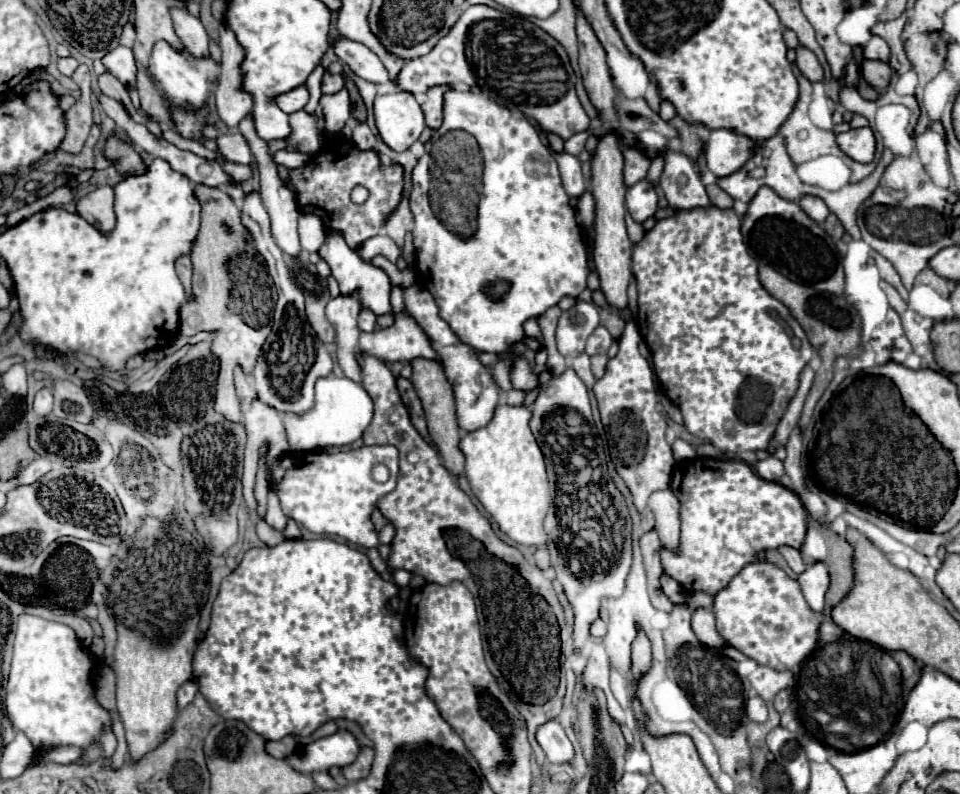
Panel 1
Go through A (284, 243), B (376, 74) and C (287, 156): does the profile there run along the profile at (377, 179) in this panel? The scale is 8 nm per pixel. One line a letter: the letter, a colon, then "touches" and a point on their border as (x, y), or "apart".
A: touches (294, 195)
B: apart
C: touches (301, 165)

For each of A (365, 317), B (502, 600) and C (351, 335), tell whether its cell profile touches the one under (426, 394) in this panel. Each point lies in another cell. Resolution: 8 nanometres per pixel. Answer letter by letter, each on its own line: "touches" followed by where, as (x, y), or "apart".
A: apart
B: touches (441, 460)
C: apart

